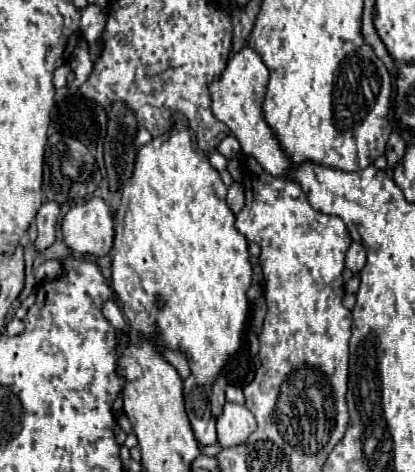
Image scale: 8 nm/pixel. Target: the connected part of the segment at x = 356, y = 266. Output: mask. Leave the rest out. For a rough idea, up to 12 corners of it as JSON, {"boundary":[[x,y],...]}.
{"boundary":[[353,242],[345,266],[359,274],[365,266],[365,248]]}

